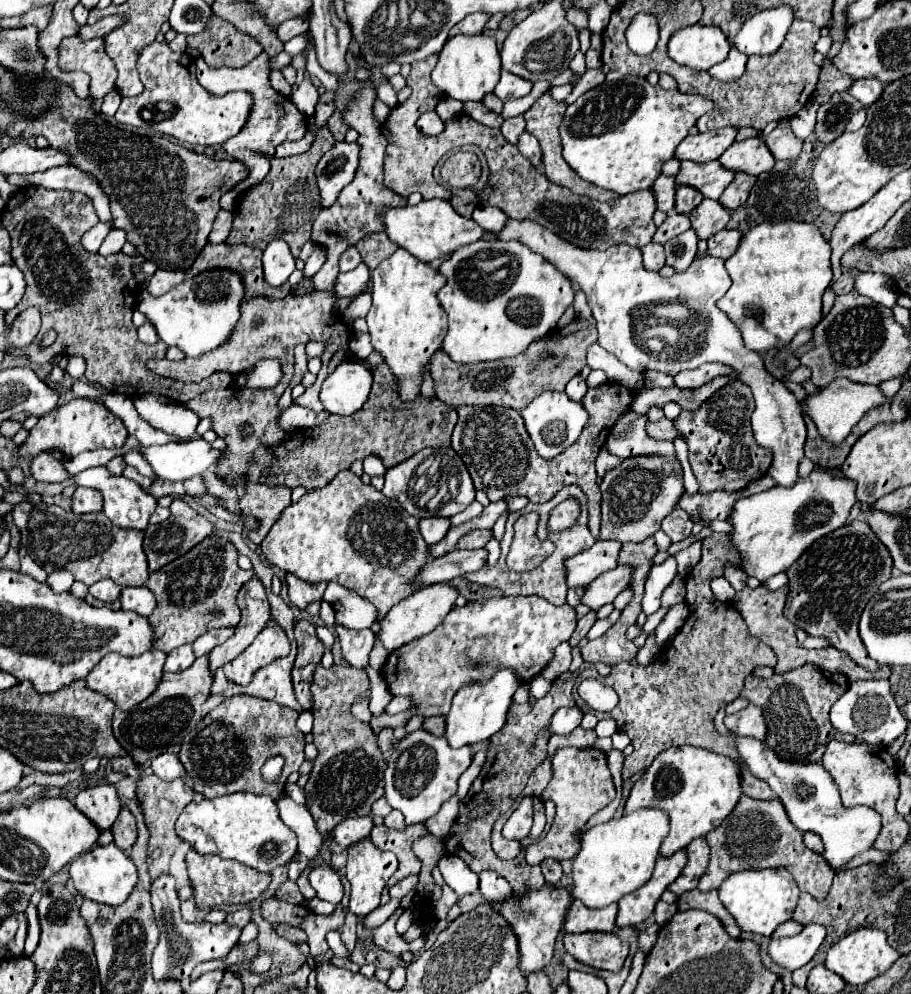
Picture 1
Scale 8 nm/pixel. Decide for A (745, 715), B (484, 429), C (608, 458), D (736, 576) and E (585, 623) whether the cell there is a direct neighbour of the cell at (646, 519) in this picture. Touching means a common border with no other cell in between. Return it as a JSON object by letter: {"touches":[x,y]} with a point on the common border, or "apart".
{"A":"apart","B":{"touches":[600,512]},"C":{"touches":[611,468]},"D":"apart","E":"apart"}

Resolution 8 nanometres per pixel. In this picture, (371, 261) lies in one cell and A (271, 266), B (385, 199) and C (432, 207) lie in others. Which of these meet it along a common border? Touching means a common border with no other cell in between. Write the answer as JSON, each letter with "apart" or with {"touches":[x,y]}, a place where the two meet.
{"A":"apart","B":{"touches":[367,234]},"C":{"touches":[390,240]}}

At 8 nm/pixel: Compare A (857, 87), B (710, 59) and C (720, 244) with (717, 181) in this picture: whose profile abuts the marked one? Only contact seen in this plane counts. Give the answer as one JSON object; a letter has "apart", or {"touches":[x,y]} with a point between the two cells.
{"A":"apart","B":"apart","C":"apart"}

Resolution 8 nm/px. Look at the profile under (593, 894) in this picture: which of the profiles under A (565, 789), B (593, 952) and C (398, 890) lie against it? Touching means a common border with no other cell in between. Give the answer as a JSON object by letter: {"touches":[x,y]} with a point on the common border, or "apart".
{"A":{"touches":[580,846]},"B":"apart","C":"apart"}

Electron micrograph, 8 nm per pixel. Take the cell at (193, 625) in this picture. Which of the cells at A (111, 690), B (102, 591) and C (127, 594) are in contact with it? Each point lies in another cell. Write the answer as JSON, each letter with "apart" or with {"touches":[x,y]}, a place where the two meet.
{"A":{"touches":[160,649]},"B":"apart","C":{"touches":[155,599]}}

